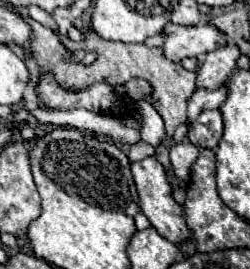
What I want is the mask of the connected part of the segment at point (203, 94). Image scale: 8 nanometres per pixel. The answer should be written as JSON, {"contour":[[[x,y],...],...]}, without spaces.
{"contour":[[[223,84],[215,90],[203,90],[203,88],[195,90],[195,94],[189,100],[189,108],[187,108],[187,124],[191,124],[199,112],[219,108],[227,98],[227,90],[229,90],[227,84]]]}

